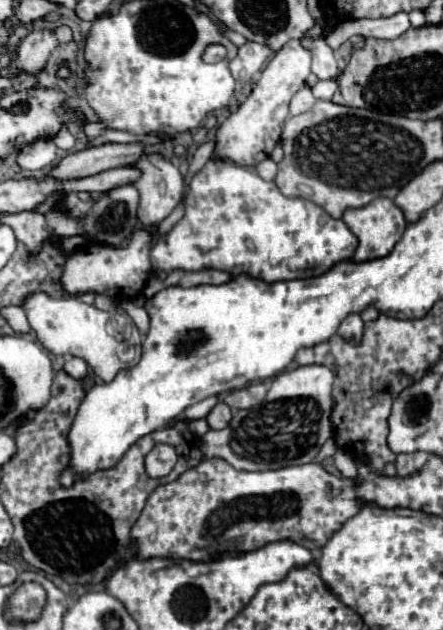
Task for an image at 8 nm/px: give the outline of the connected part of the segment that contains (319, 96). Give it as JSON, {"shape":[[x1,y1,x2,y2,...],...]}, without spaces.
{"shape":[[329,79,329,81,317,81,313,87,311,87,311,91,313,91,313,97,317,99,317,101,327,101,327,99,331,99,333,97,333,93,337,91,337,81,335,79]]}

